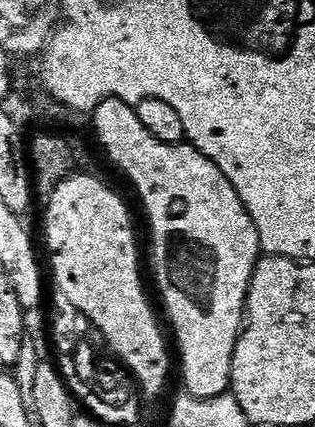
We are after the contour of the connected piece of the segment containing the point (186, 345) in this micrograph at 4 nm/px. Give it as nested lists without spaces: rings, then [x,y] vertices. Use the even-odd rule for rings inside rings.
[[[117,97],[106,98],[92,110],[90,120],[92,120],[93,127],[96,128],[96,137],[100,140],[101,147],[108,152],[109,159],[132,180],[132,185],[136,188],[136,193],[140,196],[145,211],[148,212],[148,225],[152,228],[152,265],[156,268],[156,285],[160,288],[160,297],[164,300],[164,309],[168,312],[169,319],[172,320],[173,331],[176,332],[176,345],[180,348],[180,365],[184,368],[183,388],[195,397],[217,397],[229,392],[232,383],[234,351],[240,338],[241,328],[246,321],[248,288],[256,270],[256,263],[262,256],[258,227],[254,227],[254,219],[250,219],[238,191],[234,191],[234,187],[230,183],[230,179],[226,179],[226,175],[222,175],[222,171],[218,171],[218,167],[213,161],[206,155],[199,153],[191,143],[171,145],[170,143],[162,143],[162,139],[154,139],[154,135],[150,135],[150,131],[146,131],[146,127],[142,127],[142,122],[138,120],[135,108],[127,105],[125,101],[119,101]]]

